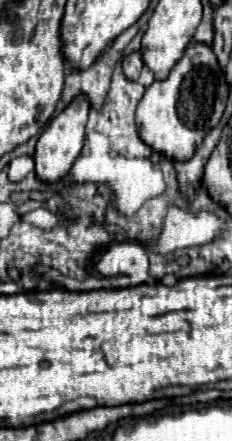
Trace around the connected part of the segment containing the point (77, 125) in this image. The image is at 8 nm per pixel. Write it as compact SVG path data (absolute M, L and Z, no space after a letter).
M80 93L72 99L72 103L60 113L56 115L50 125L42 131L38 143L36 143L36 175L42 181L60 181L62 177L68 175L72 163L76 161L76 157L80 155L82 147L84 147L84 139L86 139L86 123L88 123L88 113L90 113L90 101L88 95Z

